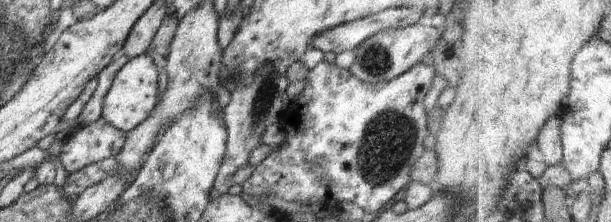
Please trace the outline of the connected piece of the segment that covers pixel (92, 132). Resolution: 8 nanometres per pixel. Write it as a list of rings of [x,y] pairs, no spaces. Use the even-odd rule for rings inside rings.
[[[102,116],[90,124],[72,128],[58,158],[66,172],[75,173],[101,160],[115,158],[125,140],[126,134]]]

